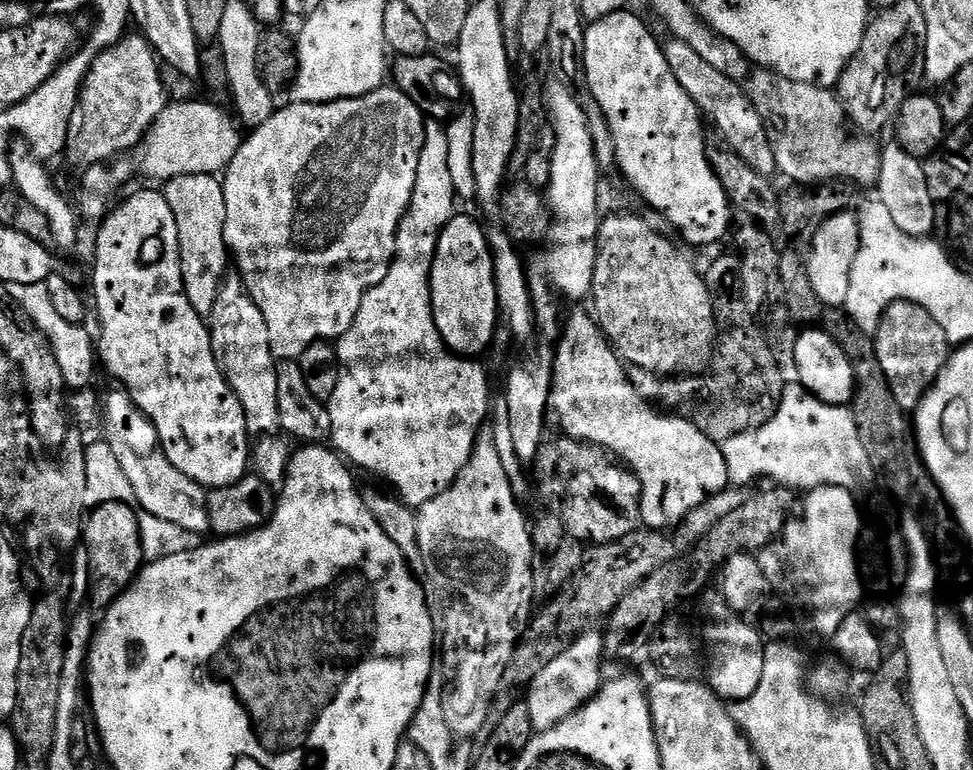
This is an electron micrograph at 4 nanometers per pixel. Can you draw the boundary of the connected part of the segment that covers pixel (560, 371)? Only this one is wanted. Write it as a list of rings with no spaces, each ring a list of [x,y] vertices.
[[[572,312],[569,316],[567,313],[566,323],[555,341],[547,423],[551,427],[553,424],[560,431],[557,433],[563,434],[567,439],[603,448],[617,461],[627,465],[640,483],[640,505],[645,522],[683,521],[688,513],[688,504],[698,507],[708,496],[729,487],[724,449],[717,441],[706,438],[706,434],[702,434],[702,430],[698,430],[698,426],[694,426],[689,420],[675,414],[665,414],[655,407],[652,409],[640,397],[639,390],[628,381],[629,369],[612,351],[612,345],[600,331],[599,324],[585,312]]]

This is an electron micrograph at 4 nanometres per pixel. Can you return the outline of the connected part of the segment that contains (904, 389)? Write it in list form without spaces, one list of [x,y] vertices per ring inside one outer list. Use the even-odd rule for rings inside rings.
[[[899,300],[882,314],[874,334],[874,343],[878,362],[882,362],[882,370],[894,394],[894,402],[898,402],[898,406],[905,410],[916,409],[948,361],[950,345],[946,330],[942,330],[942,326],[938,326],[938,322],[934,322],[934,318],[930,318],[922,306],[909,300]]]

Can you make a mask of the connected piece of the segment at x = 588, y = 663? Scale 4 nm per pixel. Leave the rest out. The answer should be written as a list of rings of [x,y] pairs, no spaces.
[[[599,631],[580,633],[541,673],[532,680],[527,689],[526,703],[530,710],[530,722],[537,733],[554,728],[570,714],[579,712],[602,687],[600,660],[604,656],[604,638]]]

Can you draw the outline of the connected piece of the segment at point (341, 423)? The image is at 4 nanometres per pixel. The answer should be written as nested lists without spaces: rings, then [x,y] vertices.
[[[440,129],[440,131],[436,130],[433,133],[432,131],[427,133],[421,141],[419,149],[418,171],[414,184],[414,194],[410,198],[410,206],[402,218],[400,229],[396,235],[396,257],[392,260],[392,265],[386,274],[386,278],[382,278],[382,282],[378,282],[378,286],[374,286],[362,298],[362,306],[358,306],[358,314],[354,318],[350,330],[346,330],[346,334],[342,334],[335,341],[336,353],[340,359],[340,377],[338,378],[338,390],[334,390],[331,400],[327,401],[328,413],[330,414],[330,426],[332,427],[330,440],[334,445],[335,451],[345,461],[355,465],[357,469],[360,467],[365,468],[368,472],[377,472],[386,483],[393,484],[396,487],[396,491],[394,491],[395,495],[405,505],[411,506],[413,504],[412,508],[416,510],[420,509],[426,502],[438,498],[438,494],[445,492],[458,478],[458,474],[464,469],[466,462],[470,458],[470,454],[474,450],[476,435],[480,432],[481,428],[485,427],[486,421],[490,416],[488,376],[484,373],[483,366],[476,364],[480,362],[477,362],[475,359],[465,358],[444,345],[444,339],[438,334],[438,326],[434,322],[434,314],[432,313],[430,266],[434,262],[434,254],[440,241],[440,230],[452,220],[454,213],[457,211],[456,204],[458,205],[458,197],[454,190],[454,181],[450,179],[450,170],[448,169],[447,131]]]

